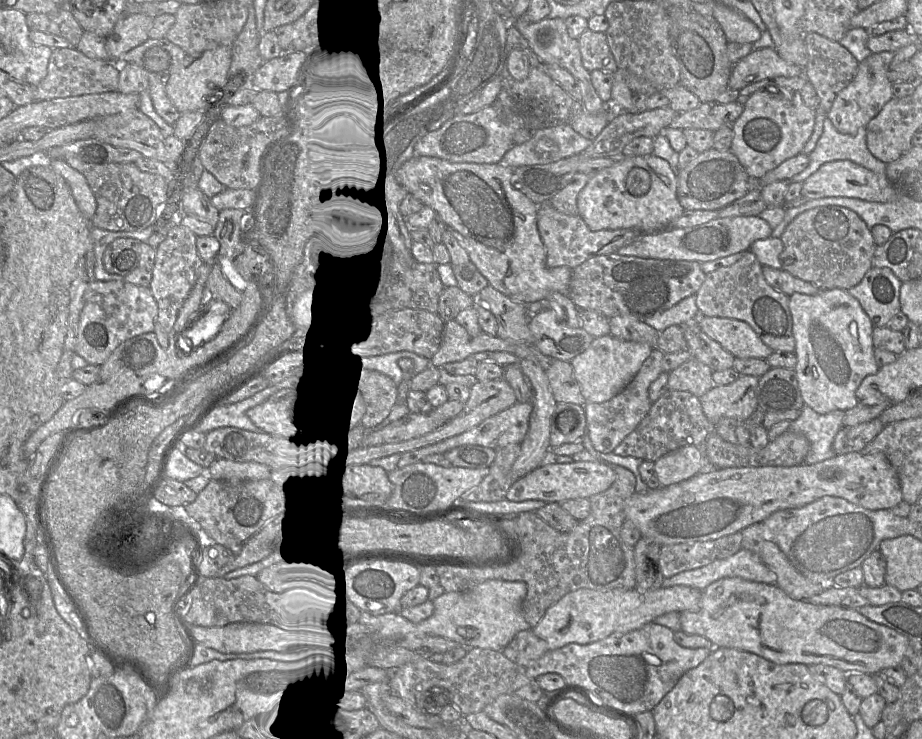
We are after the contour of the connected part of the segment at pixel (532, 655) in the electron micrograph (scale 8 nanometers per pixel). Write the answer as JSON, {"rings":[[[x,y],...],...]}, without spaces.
{"rings":[[[531,628],[518,632],[502,650],[509,660],[524,667],[547,651],[549,647],[546,641],[537,637]]]}

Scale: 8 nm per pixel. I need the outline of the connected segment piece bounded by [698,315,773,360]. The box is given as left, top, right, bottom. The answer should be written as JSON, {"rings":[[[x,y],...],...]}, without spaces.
{"rings":[[[698,315],[698,326],[735,358],[764,359],[773,352],[745,322],[733,318]]]}

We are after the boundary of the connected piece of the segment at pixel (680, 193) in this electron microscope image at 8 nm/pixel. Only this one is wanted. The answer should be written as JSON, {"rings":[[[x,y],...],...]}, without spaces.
{"rings":[[[712,148],[677,170],[677,198],[684,210],[719,210],[742,198],[752,187],[753,180],[731,150]]]}

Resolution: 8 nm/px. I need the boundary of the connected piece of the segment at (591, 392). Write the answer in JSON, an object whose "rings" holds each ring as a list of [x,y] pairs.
{"rings":[[[610,334],[594,338],[584,352],[570,361],[585,402],[602,403],[620,393],[631,382],[651,350],[647,343],[623,341]]]}

